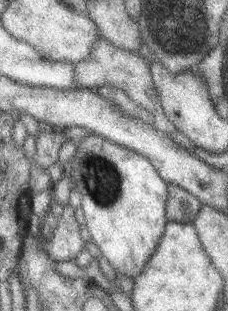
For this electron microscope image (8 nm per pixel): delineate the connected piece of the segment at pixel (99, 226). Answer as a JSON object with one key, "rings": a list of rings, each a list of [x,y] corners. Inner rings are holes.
{"rings":[[[92,134],[72,142],[77,149],[64,170],[81,196],[78,207],[83,212],[83,224],[89,234],[89,241],[99,250],[99,256],[108,262],[115,274],[133,279],[145,269],[169,221],[165,215],[167,182],[154,171],[146,158],[105,138]]]}

